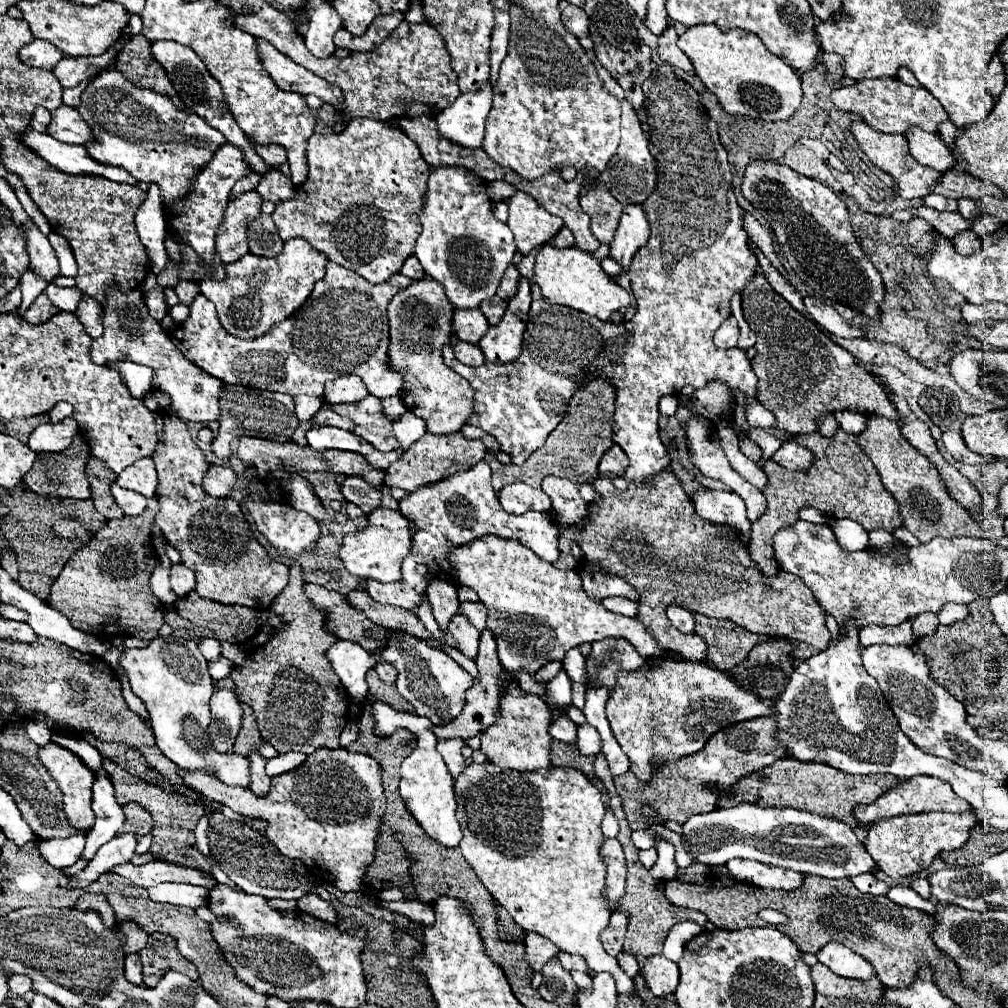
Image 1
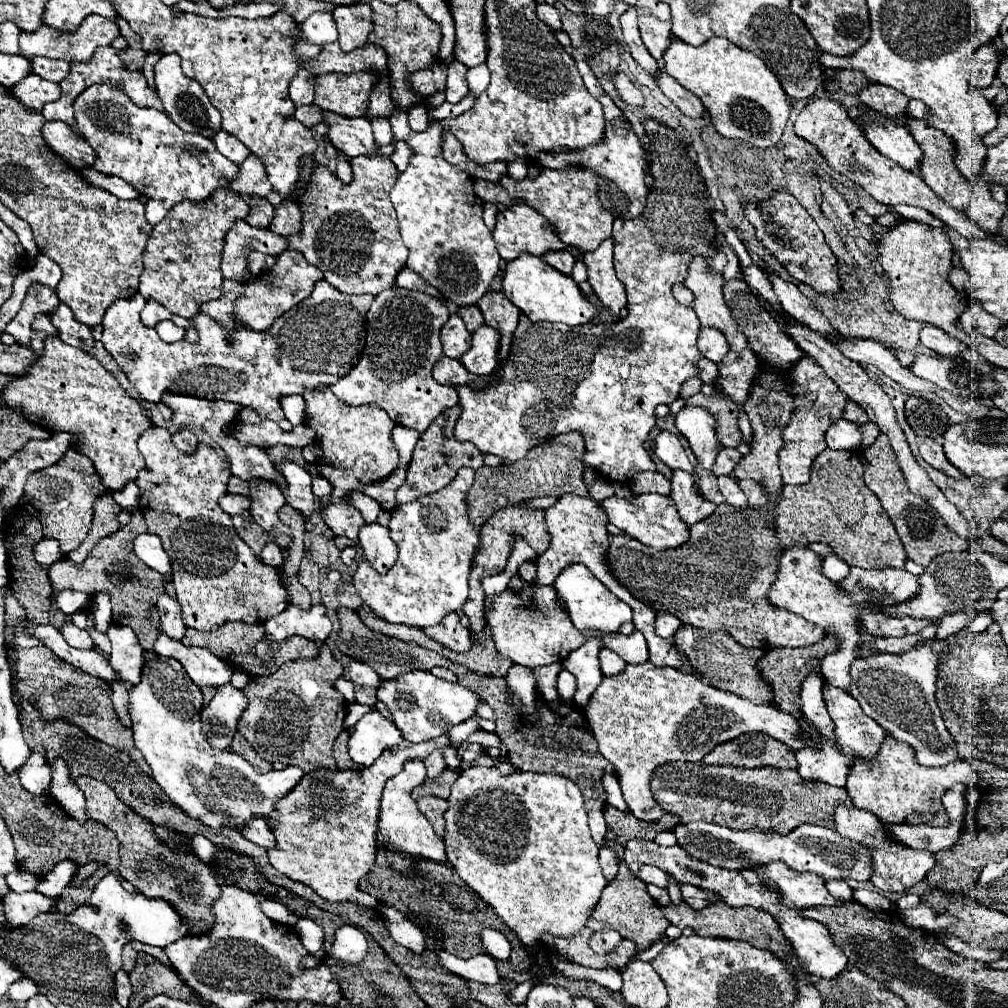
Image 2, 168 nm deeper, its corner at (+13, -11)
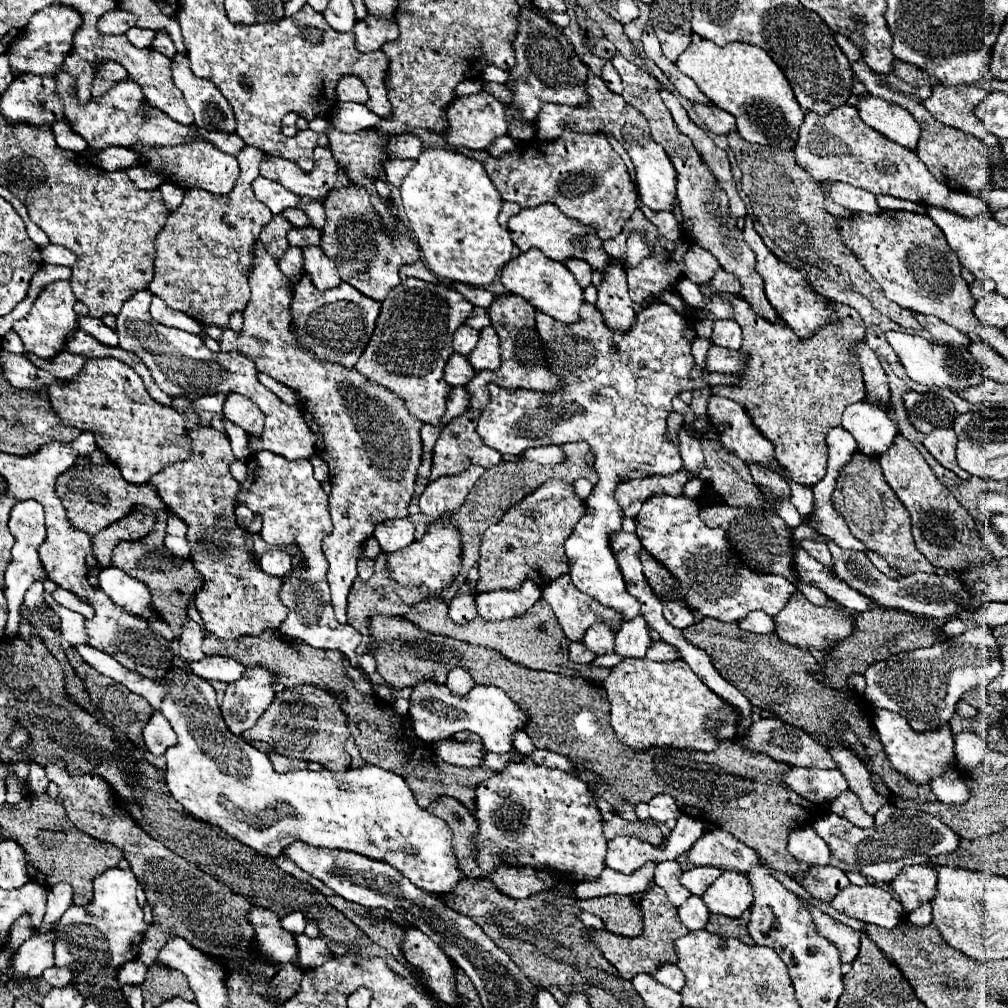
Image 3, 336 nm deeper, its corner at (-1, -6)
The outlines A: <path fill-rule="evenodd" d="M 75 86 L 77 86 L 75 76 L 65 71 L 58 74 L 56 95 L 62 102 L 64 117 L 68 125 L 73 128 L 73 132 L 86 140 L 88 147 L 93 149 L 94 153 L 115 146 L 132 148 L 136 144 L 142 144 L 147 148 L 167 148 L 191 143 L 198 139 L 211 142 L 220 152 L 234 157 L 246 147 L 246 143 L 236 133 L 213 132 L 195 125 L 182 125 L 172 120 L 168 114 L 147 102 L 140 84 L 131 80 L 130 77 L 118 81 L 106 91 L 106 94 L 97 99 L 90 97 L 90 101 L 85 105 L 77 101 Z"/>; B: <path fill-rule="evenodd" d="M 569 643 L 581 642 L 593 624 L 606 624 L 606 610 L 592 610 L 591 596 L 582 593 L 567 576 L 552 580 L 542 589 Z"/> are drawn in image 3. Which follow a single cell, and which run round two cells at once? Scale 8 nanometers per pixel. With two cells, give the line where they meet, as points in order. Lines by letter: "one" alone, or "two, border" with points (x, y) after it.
A: one
B: one

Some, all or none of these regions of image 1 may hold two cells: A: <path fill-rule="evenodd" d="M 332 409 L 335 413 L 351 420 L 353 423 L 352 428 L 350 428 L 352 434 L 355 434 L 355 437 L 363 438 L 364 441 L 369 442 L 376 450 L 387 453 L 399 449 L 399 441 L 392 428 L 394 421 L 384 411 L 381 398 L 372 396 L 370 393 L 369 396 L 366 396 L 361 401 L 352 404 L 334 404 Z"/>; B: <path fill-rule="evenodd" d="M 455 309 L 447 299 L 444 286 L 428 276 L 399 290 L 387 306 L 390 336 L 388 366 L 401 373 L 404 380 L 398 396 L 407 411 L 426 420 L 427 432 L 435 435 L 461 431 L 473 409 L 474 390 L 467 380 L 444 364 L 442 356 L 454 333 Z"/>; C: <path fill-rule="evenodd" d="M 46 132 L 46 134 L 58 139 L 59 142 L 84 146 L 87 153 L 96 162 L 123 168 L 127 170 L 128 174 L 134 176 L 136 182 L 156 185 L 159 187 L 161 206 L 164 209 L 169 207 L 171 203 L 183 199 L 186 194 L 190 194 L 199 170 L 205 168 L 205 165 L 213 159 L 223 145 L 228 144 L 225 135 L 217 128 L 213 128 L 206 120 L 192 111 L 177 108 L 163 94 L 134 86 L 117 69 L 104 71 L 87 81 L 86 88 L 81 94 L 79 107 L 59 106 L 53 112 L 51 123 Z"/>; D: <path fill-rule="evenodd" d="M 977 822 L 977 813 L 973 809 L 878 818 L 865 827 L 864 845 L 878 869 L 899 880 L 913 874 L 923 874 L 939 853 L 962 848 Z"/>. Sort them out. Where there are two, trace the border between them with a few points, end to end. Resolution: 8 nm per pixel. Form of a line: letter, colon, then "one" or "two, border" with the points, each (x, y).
A: one
B: one
C: two, border (78, 108), (78, 113), (89, 126), (93, 135), (91, 140), (83, 145)
D: one

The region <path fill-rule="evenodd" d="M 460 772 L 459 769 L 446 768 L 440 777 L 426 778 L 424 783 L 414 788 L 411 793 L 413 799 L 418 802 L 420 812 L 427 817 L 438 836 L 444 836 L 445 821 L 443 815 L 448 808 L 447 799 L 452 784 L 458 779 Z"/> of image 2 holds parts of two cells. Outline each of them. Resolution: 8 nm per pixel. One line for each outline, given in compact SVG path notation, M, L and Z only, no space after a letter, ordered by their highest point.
M446 768L446 771L440 777L434 779L426 778L422 785L417 786L412 791L411 795L413 799L418 802L421 797L432 795L447 800L451 792L452 784L458 779L460 772L461 770L459 769Z
M428 795L418 800L418 808L427 817L427 820L430 821L434 832L438 836L444 836L445 821L443 815L448 808L448 800Z

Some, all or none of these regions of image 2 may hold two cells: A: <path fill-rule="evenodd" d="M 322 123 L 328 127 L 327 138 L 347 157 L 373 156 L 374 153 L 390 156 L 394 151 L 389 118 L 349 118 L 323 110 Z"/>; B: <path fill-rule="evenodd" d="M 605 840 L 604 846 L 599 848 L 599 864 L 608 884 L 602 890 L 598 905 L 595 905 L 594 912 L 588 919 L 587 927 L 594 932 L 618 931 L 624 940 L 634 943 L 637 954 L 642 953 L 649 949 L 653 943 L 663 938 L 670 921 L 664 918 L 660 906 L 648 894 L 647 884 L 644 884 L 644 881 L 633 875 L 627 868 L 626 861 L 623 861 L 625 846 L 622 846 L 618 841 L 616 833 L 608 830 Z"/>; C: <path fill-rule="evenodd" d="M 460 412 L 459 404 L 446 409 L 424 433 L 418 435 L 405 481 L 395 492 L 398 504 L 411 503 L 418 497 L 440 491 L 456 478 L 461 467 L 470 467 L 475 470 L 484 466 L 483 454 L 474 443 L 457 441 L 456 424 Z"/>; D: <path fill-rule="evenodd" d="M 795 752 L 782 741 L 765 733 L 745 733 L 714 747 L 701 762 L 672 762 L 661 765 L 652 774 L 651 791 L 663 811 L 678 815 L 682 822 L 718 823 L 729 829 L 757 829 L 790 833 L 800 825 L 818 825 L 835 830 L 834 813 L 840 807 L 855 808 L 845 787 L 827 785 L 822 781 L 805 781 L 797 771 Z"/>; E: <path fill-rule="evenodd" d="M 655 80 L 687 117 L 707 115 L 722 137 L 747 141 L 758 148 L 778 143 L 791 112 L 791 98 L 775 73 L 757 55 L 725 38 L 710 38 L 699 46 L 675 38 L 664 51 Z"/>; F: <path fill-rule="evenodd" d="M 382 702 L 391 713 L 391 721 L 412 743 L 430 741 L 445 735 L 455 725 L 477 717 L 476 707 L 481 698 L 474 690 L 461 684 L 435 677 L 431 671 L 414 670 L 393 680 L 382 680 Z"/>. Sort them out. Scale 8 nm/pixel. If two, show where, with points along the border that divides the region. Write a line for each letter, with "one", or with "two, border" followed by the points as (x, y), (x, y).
A: two, border (371, 120), (372, 136), (376, 142), (379, 145), (392, 143)
B: two, border (604, 846), (610, 848), (618, 859), (617, 872), (608, 882)
C: one
D: two, border (700, 762), (741, 767), (770, 765), (796, 770)
E: two, border (661, 64), (675, 80), (687, 88), (701, 102), (706, 114)
F: one

